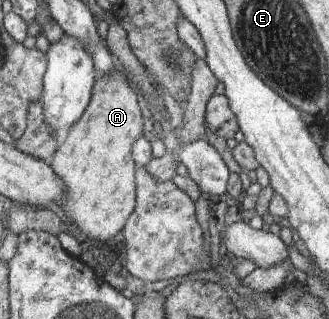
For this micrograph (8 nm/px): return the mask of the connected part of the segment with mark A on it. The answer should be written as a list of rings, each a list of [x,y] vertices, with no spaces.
[[[119,68],[110,76],[96,77],[93,93],[83,117],[65,134],[60,150],[56,151],[55,159],[50,161],[50,167],[55,175],[63,181],[65,196],[61,199],[61,207],[74,225],[80,228],[81,233],[88,240],[106,244],[122,231],[126,219],[131,218],[136,199],[136,181],[134,181],[134,153],[130,151],[133,144],[142,136],[142,127],[146,122],[140,113],[138,97],[134,89],[126,83],[126,74]]]

